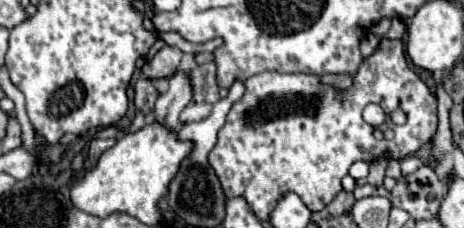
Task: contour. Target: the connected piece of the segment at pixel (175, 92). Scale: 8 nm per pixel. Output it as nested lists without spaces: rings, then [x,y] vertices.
[[[176,71],[172,77],[168,77],[168,91],[162,93],[156,101],[156,121],[178,131],[182,127],[178,115],[192,101],[192,95],[194,87],[190,81],[190,71]]]

